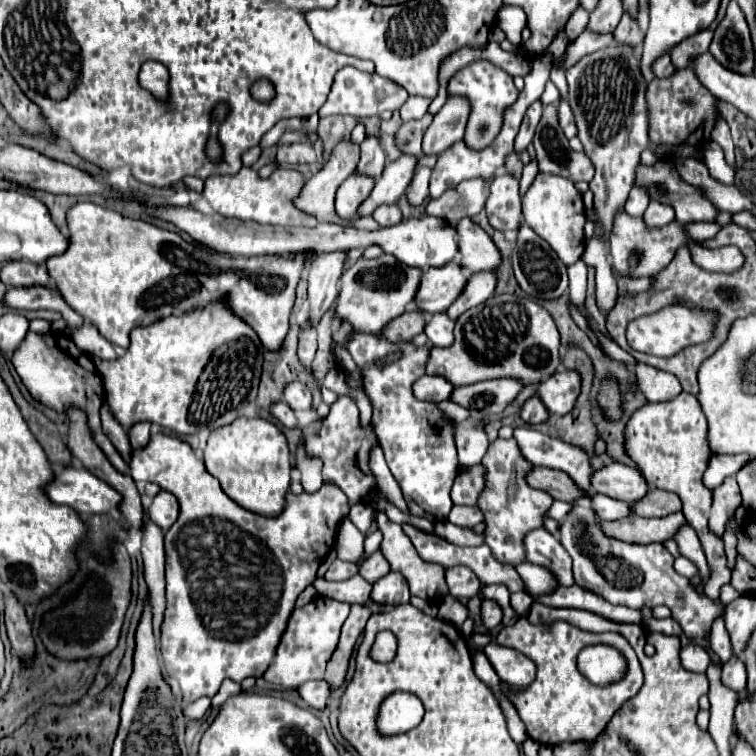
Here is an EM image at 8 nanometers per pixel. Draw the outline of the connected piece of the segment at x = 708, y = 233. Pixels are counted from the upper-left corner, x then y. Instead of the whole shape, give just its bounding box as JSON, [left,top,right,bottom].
[684,223,720,241]

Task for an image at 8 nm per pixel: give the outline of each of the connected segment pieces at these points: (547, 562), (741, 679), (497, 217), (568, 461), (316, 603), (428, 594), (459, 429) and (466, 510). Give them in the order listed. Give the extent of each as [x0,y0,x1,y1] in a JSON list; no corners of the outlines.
[[524,527,574,585],[722,657,748,691],[486,173,524,231],[514,427,590,493],[264,597,350,689],[376,513,448,601],[454,425,490,467],[448,505,484,527]]

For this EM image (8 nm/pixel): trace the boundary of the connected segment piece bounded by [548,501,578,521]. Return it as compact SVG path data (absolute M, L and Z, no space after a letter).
M574 501L574 503L554 503L554 505L550 507L550 511L548 511L548 517L554 517L556 521L562 521L562 519L568 515L568 511L574 509L576 503L578 503L578 501Z

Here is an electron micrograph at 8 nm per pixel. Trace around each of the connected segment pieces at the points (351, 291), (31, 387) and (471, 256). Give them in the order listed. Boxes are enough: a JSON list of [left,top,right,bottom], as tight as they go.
[[332,255,422,333],[12,331,104,431],[454,219,500,273]]

